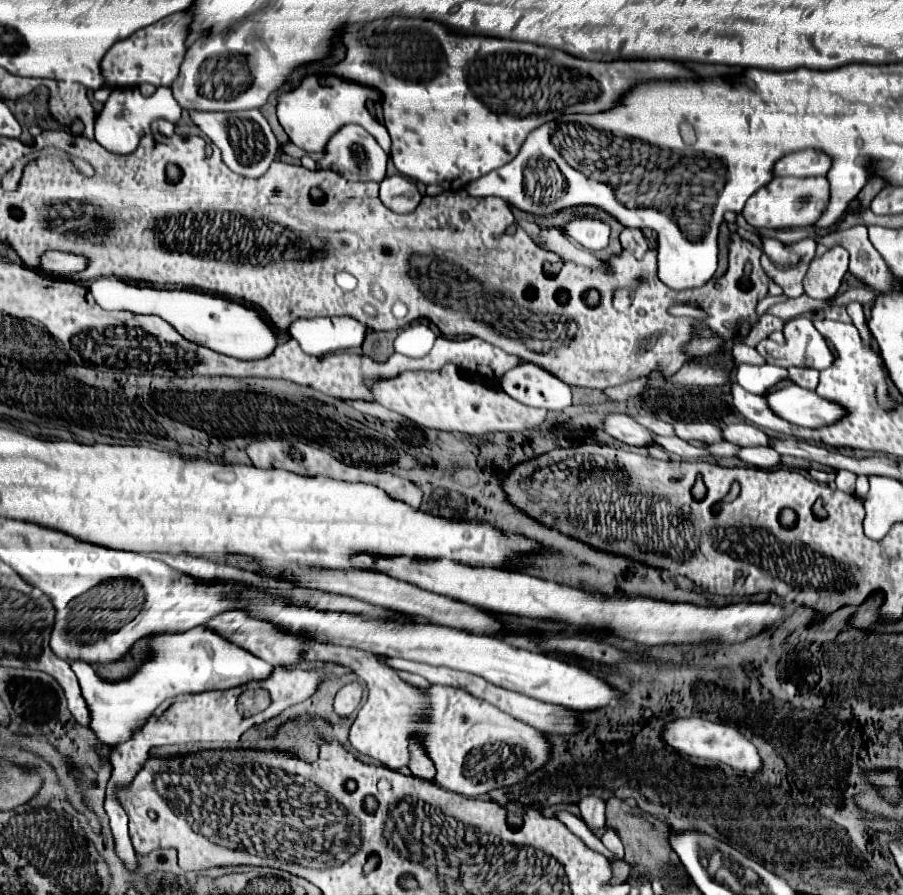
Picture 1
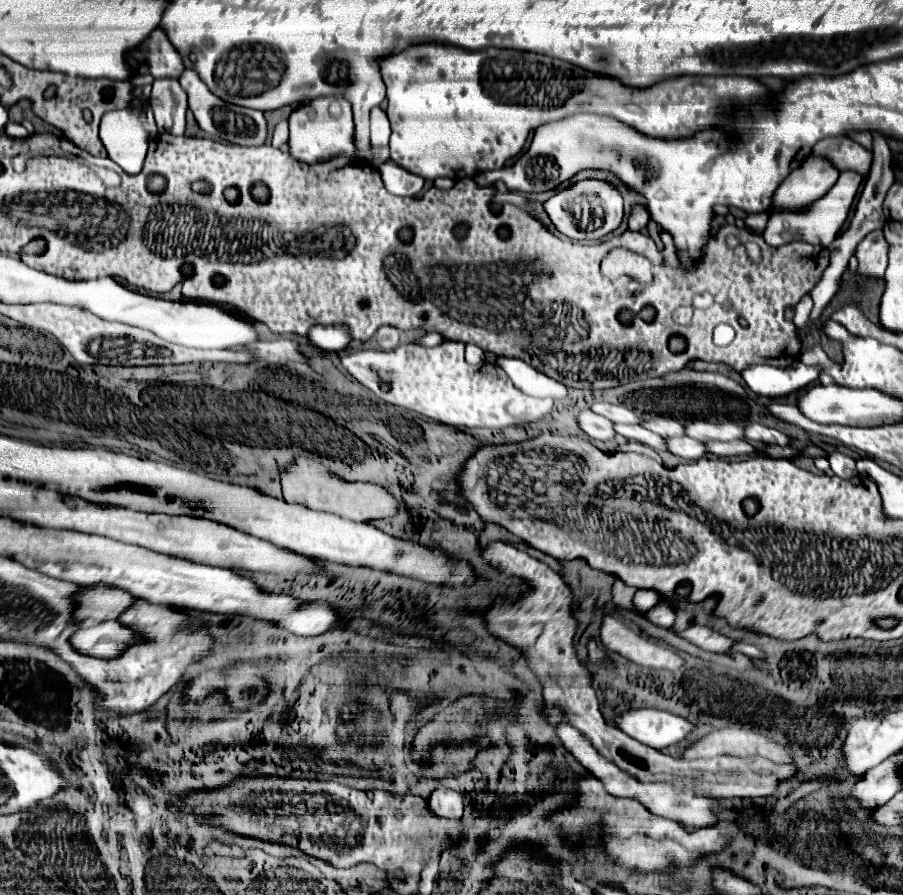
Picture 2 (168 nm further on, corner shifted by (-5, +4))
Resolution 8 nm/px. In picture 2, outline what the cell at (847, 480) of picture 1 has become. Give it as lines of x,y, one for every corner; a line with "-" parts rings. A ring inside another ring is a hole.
838,451
828,453
828,463
830,463
830,469
838,477
842,477
842,479
848,479
848,477
852,477
852,475
858,473
856,465
854,465
854,459
848,457
848,455
844,455
844,453
838,453

